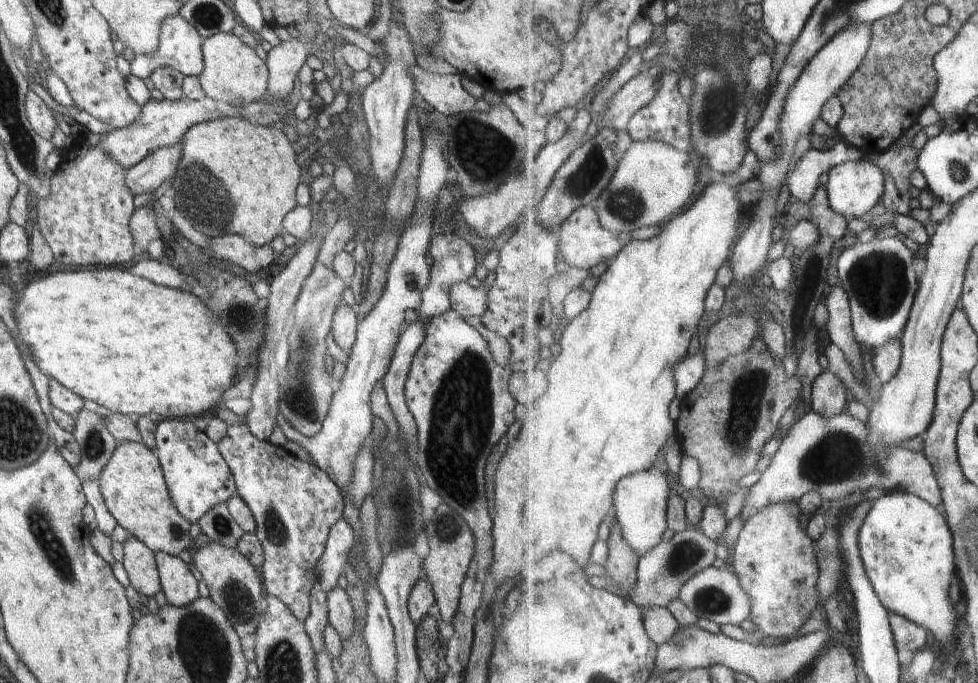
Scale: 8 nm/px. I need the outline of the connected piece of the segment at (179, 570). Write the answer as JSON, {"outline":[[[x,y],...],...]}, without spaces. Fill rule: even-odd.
{"outline":[[[153,552],[159,572],[162,592],[168,604],[182,608],[194,602],[200,594],[196,578],[192,575],[188,564],[179,556],[165,552]]]}

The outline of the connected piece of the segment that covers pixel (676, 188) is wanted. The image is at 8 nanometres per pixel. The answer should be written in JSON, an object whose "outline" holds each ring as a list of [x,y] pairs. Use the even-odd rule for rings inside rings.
{"outline":[[[652,138],[635,140],[620,160],[610,186],[596,204],[602,224],[618,234],[630,234],[646,226],[666,224],[692,200],[699,180],[698,173],[688,152]]]}

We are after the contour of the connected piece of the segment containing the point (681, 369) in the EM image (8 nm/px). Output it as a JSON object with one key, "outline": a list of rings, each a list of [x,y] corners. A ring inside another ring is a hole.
{"outline":[[[700,354],[694,356],[686,356],[686,360],[678,362],[678,366],[674,366],[674,374],[676,378],[676,398],[685,400],[689,394],[692,394],[707,373],[706,355]]]}

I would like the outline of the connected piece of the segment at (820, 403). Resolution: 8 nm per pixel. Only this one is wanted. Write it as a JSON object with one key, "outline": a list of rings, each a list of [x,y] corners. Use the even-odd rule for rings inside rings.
{"outline":[[[831,369],[825,370],[814,383],[814,400],[811,409],[820,414],[836,416],[848,406],[848,386],[846,382]]]}

